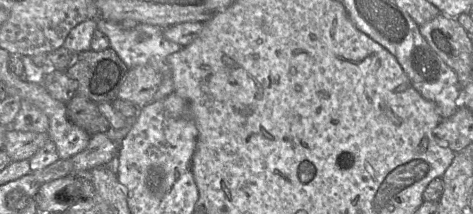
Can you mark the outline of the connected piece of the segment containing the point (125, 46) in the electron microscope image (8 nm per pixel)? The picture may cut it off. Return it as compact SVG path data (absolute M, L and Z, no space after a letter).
M97 19L97 29L102 31L109 39L110 47L117 53L128 69L139 65L150 65L162 75L161 85L154 95L155 100L161 100L174 92L172 70L167 62L167 57L182 49L182 46L167 40L164 36L164 28L156 25L141 24L132 29L124 30L120 23Z

